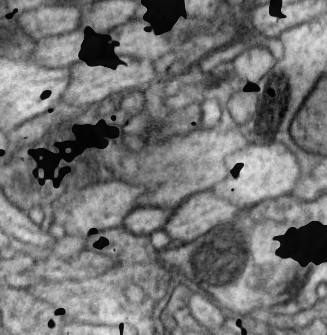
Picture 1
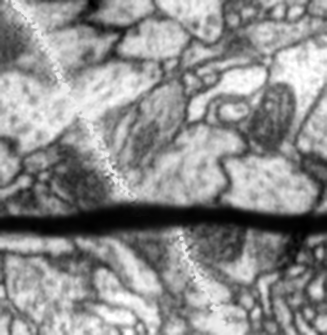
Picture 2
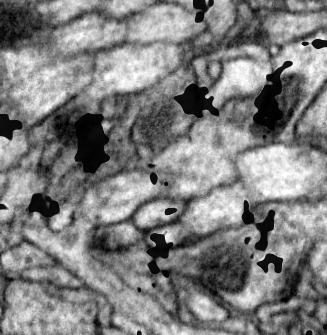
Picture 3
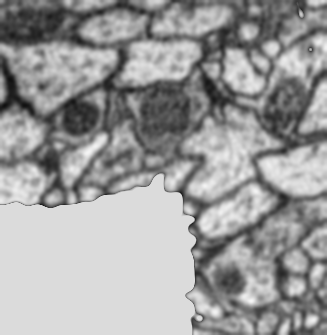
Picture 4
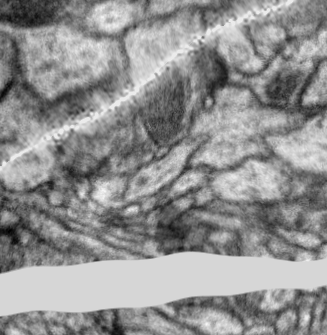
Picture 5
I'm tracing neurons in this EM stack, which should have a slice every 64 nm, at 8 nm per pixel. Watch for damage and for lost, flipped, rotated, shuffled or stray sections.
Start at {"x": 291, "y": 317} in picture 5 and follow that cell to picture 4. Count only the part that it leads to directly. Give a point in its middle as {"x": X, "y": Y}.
{"x": 268, "y": 321}

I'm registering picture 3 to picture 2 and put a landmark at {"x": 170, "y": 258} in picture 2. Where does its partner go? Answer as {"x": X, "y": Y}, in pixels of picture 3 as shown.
{"x": 164, "y": 282}

